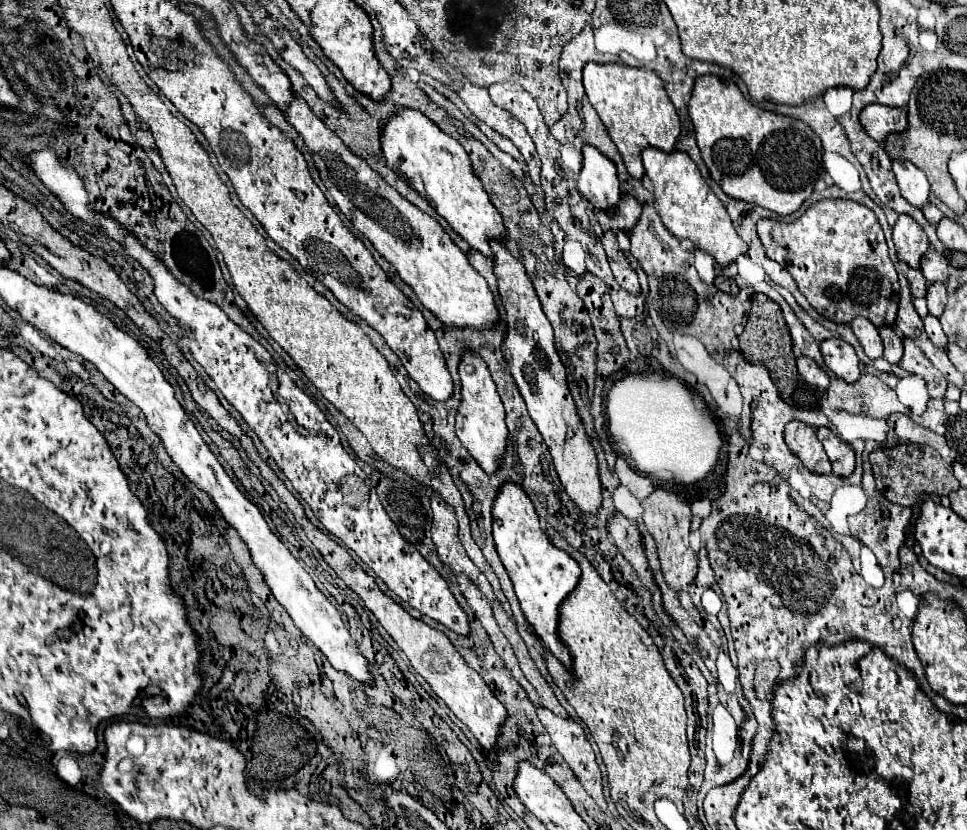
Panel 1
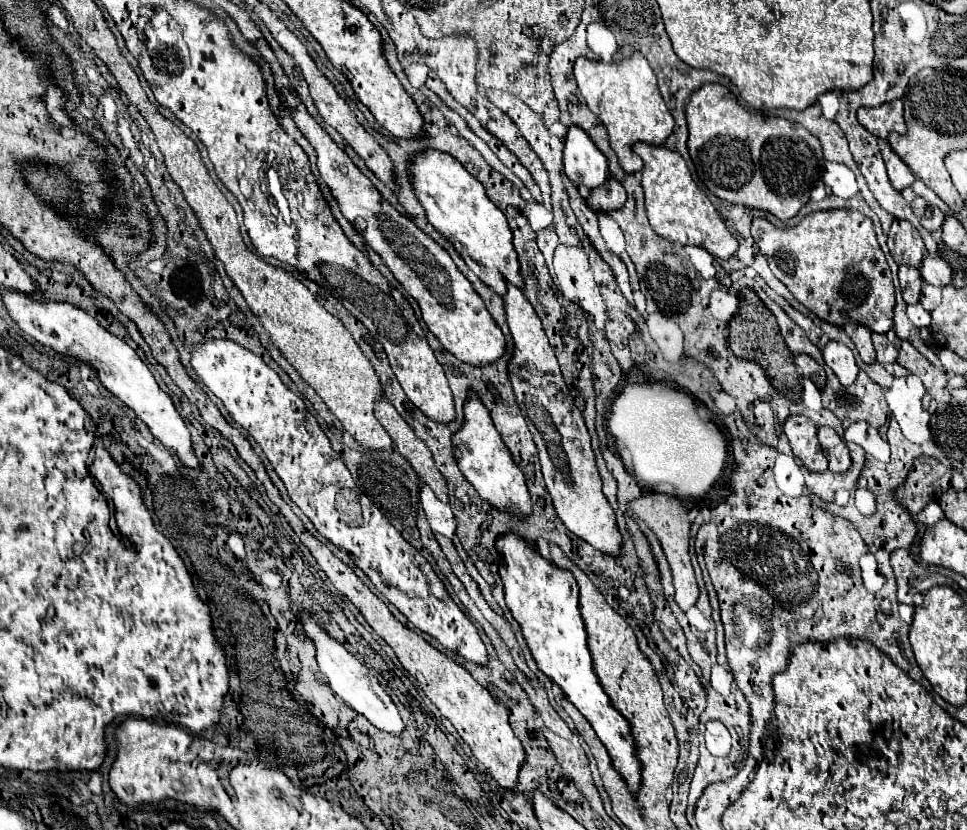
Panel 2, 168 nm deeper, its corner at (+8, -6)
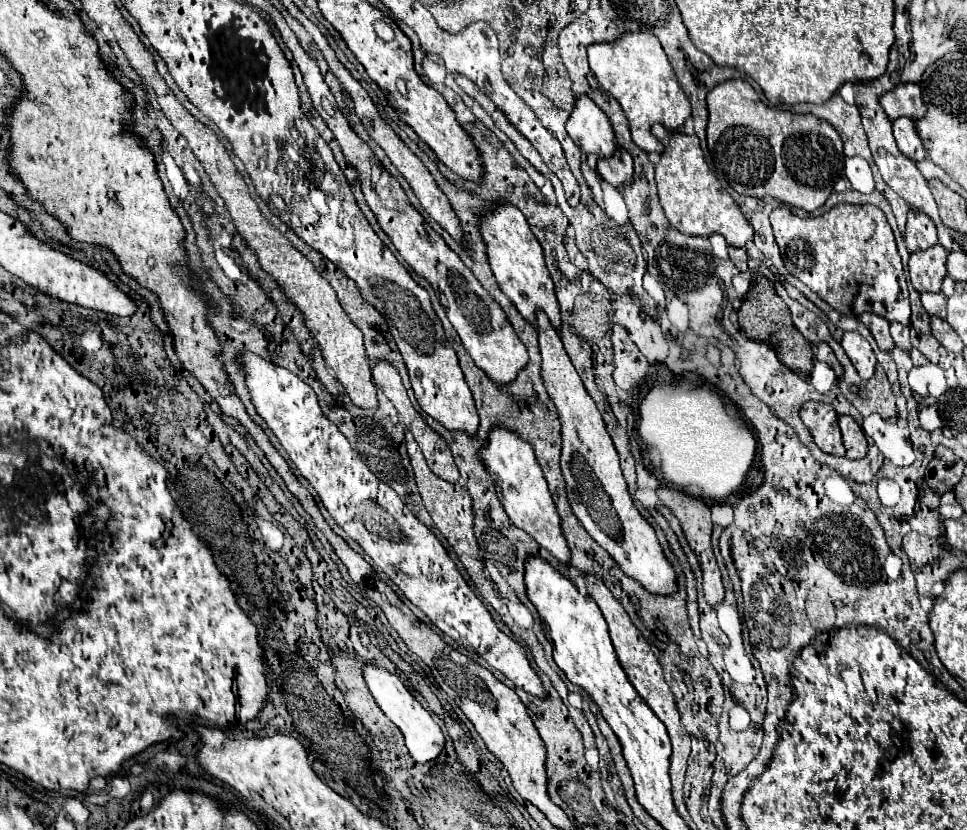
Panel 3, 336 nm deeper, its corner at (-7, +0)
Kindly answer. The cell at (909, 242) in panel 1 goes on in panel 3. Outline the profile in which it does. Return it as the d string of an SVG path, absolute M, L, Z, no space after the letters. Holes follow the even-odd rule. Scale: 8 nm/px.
M910 209L904 241L906 241L906 247L910 253L926 251L926 249L934 247L938 243L934 221L926 213L920 213L918 209Z

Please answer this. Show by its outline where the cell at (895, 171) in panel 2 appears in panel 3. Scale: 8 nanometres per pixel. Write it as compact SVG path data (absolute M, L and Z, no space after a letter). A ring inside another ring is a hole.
M896 119L894 121L894 139L898 143L900 153L904 153L912 161L922 161L926 157L924 145L914 129L914 121L910 119Z

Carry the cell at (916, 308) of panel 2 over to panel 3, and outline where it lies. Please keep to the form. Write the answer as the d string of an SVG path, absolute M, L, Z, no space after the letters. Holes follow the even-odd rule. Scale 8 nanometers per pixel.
M924 293L922 305L928 315L946 319L946 295L944 293Z

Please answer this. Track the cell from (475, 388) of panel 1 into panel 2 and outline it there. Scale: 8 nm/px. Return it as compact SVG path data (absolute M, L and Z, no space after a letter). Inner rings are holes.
M477 393L469 395L463 411L465 411L463 427L459 429L459 433L453 435L453 455L457 459L461 473L475 487L481 499L485 499L493 509L527 517L527 513L531 511L531 497L525 485L525 477L521 469L515 465L513 455L509 453L505 443L501 441L501 435L497 433L495 425L491 423L489 411L477 399Z

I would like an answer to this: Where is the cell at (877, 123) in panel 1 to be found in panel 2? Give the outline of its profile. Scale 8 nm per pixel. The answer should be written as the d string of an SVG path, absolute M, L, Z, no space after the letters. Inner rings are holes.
M899 99L879 105L879 107L861 107L857 111L859 123L879 139L887 139L889 133L905 133L903 121L903 103Z

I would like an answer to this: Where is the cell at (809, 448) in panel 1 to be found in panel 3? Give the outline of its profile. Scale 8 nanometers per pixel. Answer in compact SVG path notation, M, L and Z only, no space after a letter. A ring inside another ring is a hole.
M808 401L800 409L800 419L814 437L814 443L828 455L844 455L836 411L818 401Z

